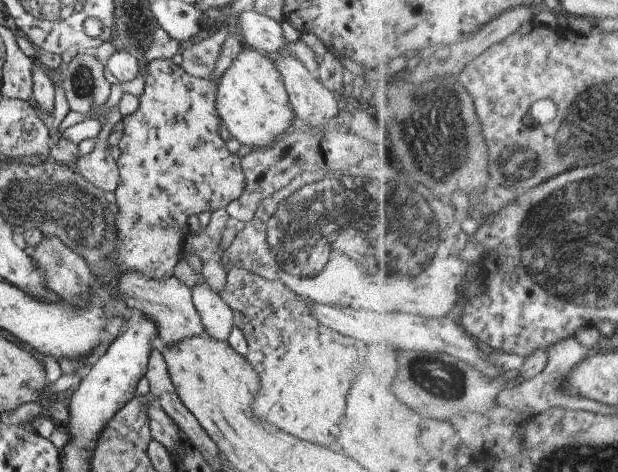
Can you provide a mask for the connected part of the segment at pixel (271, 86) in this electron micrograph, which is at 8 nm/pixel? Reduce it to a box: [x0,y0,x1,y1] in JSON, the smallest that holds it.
[217,49,297,147]

